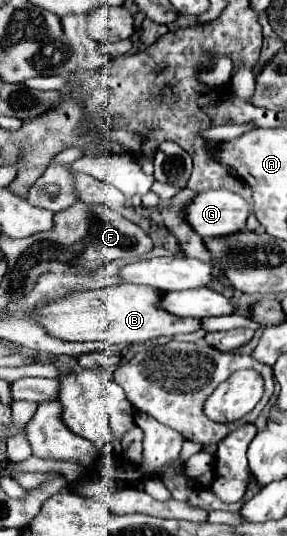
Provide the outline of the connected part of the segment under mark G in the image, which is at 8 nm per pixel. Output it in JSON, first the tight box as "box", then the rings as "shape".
{"box":[183,190,251,236],"shape":[[[209,190],[193,196],[183,208],[183,218],[199,236],[225,236],[245,228],[251,206],[227,190]]]}

